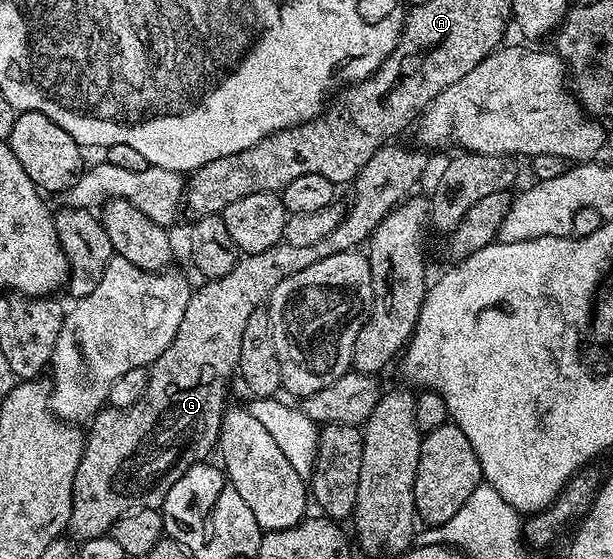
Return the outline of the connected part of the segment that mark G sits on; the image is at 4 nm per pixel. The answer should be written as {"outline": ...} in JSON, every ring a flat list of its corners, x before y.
{"outline":[[399,142,385,144,379,148,377,154,373,154,373,158,369,158,369,162,365,162,363,169,355,176,353,181,353,189,355,188,355,205,353,205,352,208,348,207,346,211,344,211,337,230,333,230,333,234,325,234,325,238,321,242,317,242,313,246,293,246,286,242,280,242,274,244,269,250,261,250,252,256,244,255,235,263,233,270,229,270,229,274,225,274,216,280,207,280,203,282,200,288,198,285,198,287,192,291,191,297,189,298,189,306,185,306,185,318,181,322,181,326,177,326,177,334,173,338,173,342,169,342,165,354,161,354,161,358,157,358,155,363,150,365,149,386,145,390,141,402,137,402,132,408,112,408,110,406,104,406,95,413,93,419,90,421,89,427,91,427,91,429,89,427,86,429,81,462,77,466,77,474,73,478,73,506,71,507,69,532,70,535,73,534,76,536,76,541,82,542,89,538,108,535,111,527,117,522,117,518,121,518,125,514,129,514,138,508,162,509,163,499,169,494,173,482,177,482,177,478,181,478,181,474,185,474,185,470,189,470,195,464,204,463,204,461,210,457,207,455,209,455,211,451,212,453,216,451,220,436,219,431,222,426,223,411,225,409,223,399,227,396,227,379,233,376,233,373,238,369,239,359,241,358,241,334,245,334,245,325,249,322,249,314,253,314,253,310,260,308,264,301,270,297,271,291,273,291,286,276,292,276,295,272,305,270,305,266,313,266,313,262,317,262,326,256,349,252,366,245,375,232,375,227,378,226,398,204,403,203,404,200,412,195,411,187,422,178,423,171,427,168,427,160,422,156,424,153,422,151,419,152,414,152,411,148,402,148]]}

